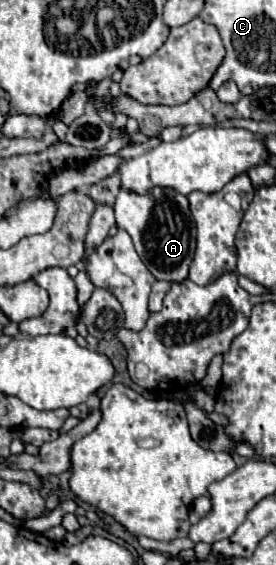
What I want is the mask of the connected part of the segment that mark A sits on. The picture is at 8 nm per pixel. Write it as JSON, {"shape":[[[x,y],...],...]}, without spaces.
{"shape":[[[120,190],[114,204],[114,212],[116,210],[116,226],[132,236],[138,256],[152,276],[166,282],[184,282],[196,252],[196,226],[186,196],[174,190],[152,190],[138,198],[138,194],[126,194],[126,190]]]}

